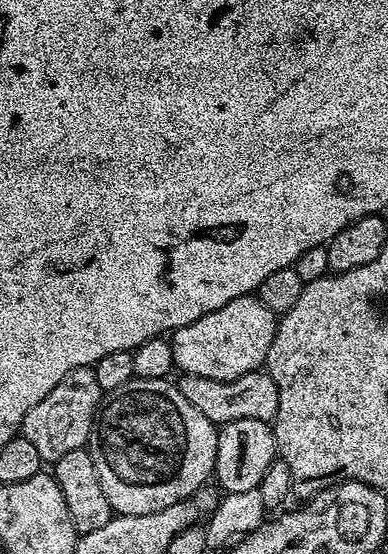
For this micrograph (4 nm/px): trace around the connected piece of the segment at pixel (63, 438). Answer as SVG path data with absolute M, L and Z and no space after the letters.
M78 367L73 369L29 413L25 413L25 421L21 428L21 434L37 448L44 461L54 461L65 457L65 453L73 449L87 447L95 430L95 420L99 408L104 402L105 392L101 385L97 385L97 377L91 367Z

